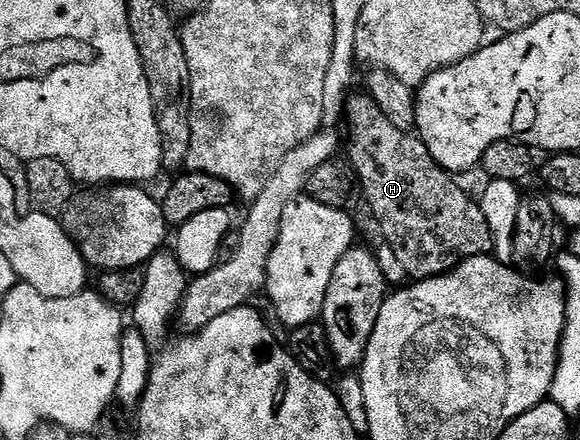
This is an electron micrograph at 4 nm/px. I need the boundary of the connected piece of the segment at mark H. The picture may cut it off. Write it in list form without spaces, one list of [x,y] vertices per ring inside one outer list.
[[[367,92],[354,95],[344,114],[348,117],[349,134],[346,161],[358,176],[363,201],[372,209],[372,218],[384,237],[383,245],[398,256],[409,279],[441,278],[443,274],[452,273],[452,267],[465,258],[493,253],[490,224],[486,224],[486,216],[482,216],[479,201],[475,197],[468,198],[467,192],[456,183],[459,181],[430,156],[430,148],[426,148],[421,138],[415,133],[399,131]]]

